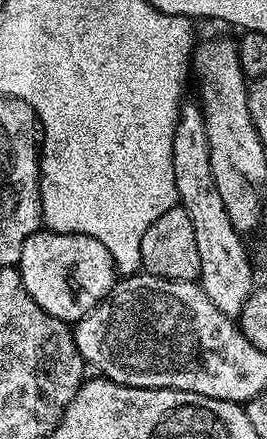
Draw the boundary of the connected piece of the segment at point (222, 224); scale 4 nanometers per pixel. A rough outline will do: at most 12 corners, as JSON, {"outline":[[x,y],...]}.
{"outline":[[198,102],[173,133],[178,206],[193,221],[198,282],[230,317],[251,296],[241,233],[209,165]]}

